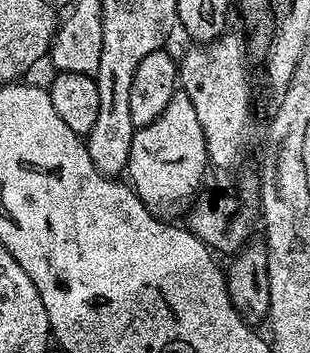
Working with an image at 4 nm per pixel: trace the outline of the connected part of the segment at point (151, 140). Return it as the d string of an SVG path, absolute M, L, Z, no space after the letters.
M176 91L153 123L135 130L125 173L131 176L129 184L149 212L160 219L184 216L189 202L200 192L203 176L209 173L205 131L197 123L197 111L189 95Z

